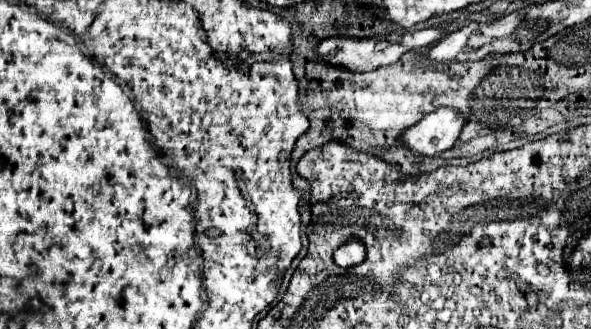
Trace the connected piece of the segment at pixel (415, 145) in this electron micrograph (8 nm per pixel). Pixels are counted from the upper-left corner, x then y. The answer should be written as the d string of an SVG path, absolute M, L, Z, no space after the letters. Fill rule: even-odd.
M440 108L426 114L418 124L400 136L402 144L416 156L438 156L454 146L464 126L464 116L454 108Z

